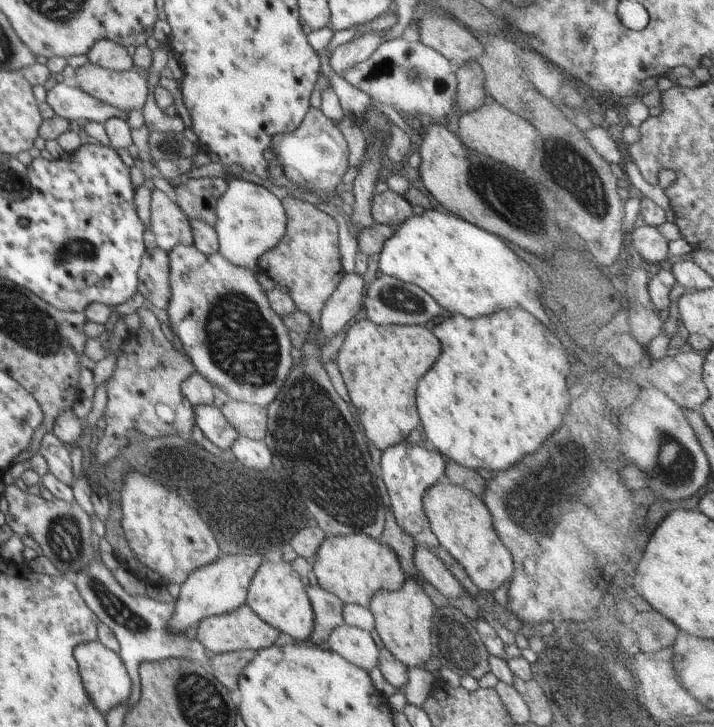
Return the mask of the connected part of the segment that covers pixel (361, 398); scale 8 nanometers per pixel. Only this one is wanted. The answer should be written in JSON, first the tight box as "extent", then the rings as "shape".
{"extent":[337,318,440,450],"shape":[[[367,318],[354,322],[346,332],[337,357],[338,368],[350,396],[348,402],[352,402],[359,414],[366,439],[379,450],[398,444],[408,438],[409,431],[419,428],[421,420],[416,406],[417,382],[432,368],[440,353],[440,341],[425,325],[377,325]]]}

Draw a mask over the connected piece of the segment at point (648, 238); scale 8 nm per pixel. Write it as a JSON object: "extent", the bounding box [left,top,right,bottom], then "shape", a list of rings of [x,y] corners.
{"extent":[628,225,670,262],"shape":[[[646,225],[635,228],[628,234],[629,244],[640,253],[640,256],[647,262],[660,262],[670,256],[668,253],[668,240],[656,229],[656,227]]]}

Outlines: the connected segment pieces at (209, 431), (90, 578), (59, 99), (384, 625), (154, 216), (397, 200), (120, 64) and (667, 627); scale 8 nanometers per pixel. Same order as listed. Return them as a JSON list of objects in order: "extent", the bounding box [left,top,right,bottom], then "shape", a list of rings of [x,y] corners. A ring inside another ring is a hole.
[{"extent":[193,405,240,448],"shape":[[[198,405],[193,409],[195,425],[202,430],[203,435],[218,448],[231,448],[240,434],[222,411],[212,405]]]},{"extent":[76,560,211,710],"shape":[[[92,560],[92,564],[76,574],[76,586],[83,598],[87,601],[88,608],[98,617],[99,623],[104,623],[112,629],[118,644],[119,655],[128,671],[131,680],[131,695],[127,710],[138,704],[141,696],[141,682],[139,666],[146,660],[152,662],[158,659],[183,658],[198,660],[203,665],[210,664],[211,653],[198,642],[197,638],[187,638],[186,634],[176,634],[168,628],[172,614],[176,612],[174,602],[163,603],[152,600],[147,595],[130,596],[114,578],[106,564],[101,560]]]},{"extent":[46,80,129,122],"shape":[[[67,80],[63,83],[57,83],[53,88],[47,91],[46,101],[53,108],[56,117],[70,122],[72,120],[106,122],[112,116],[128,119],[129,113],[118,110],[110,104],[104,104],[96,100],[84,90],[78,88],[78,85]]]},{"extent":[369,578,437,667],"shape":[[[407,578],[400,590],[376,592],[369,609],[384,646],[407,667],[422,667],[433,654],[432,618],[437,608],[422,588],[421,580]]]},{"extent":[151,188,193,252],"shape":[[[155,188],[151,191],[151,222],[157,246],[167,252],[176,245],[193,245],[190,218],[182,212],[173,197]]]},{"extent":[371,189,414,228],"shape":[[[390,189],[372,196],[371,213],[377,223],[393,228],[414,215],[412,205]]]},{"extent":[87,39,134,72],"shape":[[[108,39],[95,42],[87,57],[90,63],[113,71],[124,72],[134,68],[133,58],[126,51],[126,47]]]},{"extent":[632,609,679,655],"shape":[[[654,609],[651,612],[637,613],[632,628],[637,636],[639,650],[648,655],[673,646],[679,630],[671,620]]]}]

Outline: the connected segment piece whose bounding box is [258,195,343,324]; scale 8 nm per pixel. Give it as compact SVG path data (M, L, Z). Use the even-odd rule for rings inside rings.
M290 195L281 198L281 203L287 216L287 231L270 252L260 256L259 269L278 286L289 288L288 293L296 308L308 314L316 324L320 310L343 277L338 253L338 224L332 216L316 208L316 204L302 202Z

